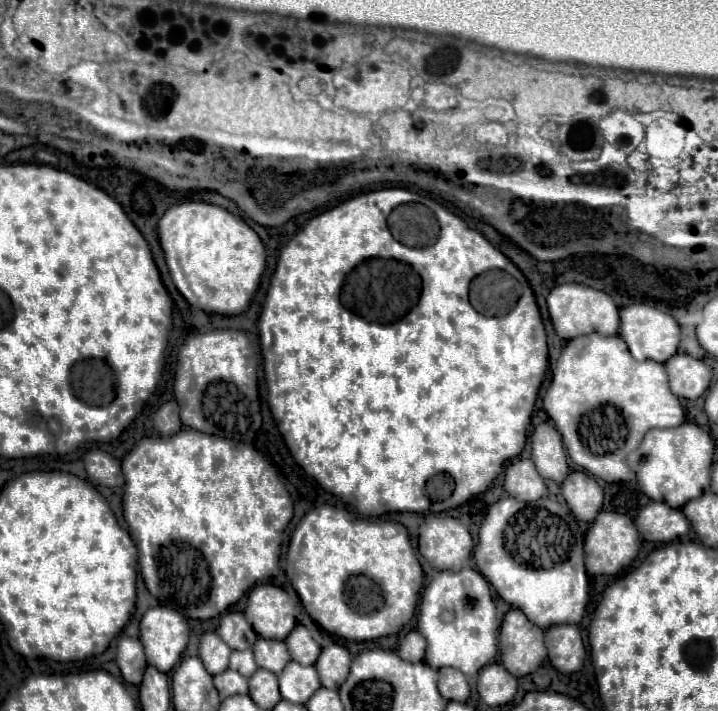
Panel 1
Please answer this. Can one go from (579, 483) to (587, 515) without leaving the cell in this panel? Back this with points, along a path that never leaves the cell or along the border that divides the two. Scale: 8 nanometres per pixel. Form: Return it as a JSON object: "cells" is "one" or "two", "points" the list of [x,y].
{"cells":"one","points":[[579,500]]}

